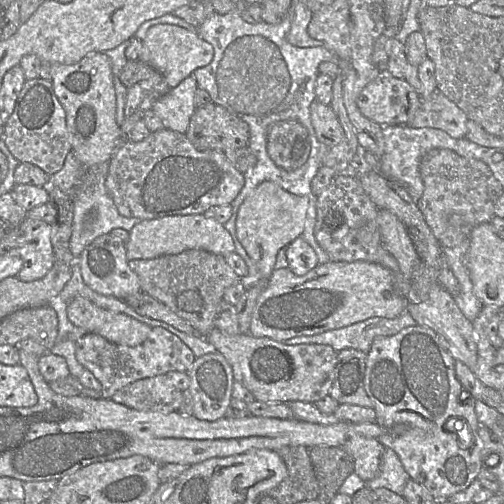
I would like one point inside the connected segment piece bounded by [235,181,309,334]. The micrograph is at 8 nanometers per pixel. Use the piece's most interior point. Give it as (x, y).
(270, 218)

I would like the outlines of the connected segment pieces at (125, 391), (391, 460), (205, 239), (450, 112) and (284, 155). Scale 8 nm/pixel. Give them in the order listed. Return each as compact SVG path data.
M167 374L137 380L120 390L111 399L139 411L170 413L178 411L182 391L176 388Z
M385 447L381 457L379 473L372 480L366 482L366 486L373 491L378 488L386 488L402 496L409 479L411 478L405 471L396 452Z
M204 214L165 216L142 220L132 228L126 243L126 256L128 261L152 259L164 255L177 255L190 249L201 249L224 256L235 252L235 245L225 227Z
M437 88L426 100L423 100L413 119L406 125L412 128L435 128L445 131L453 138L465 138L467 115Z
M294 120L276 122L268 129L266 148L278 167L286 171L297 170L307 162L310 155L308 131Z

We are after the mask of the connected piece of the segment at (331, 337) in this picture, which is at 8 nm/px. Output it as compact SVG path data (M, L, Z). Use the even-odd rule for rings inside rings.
M408 311L396 318L373 317L355 324L312 336L299 336L283 341L290 346L299 344L330 345L336 352L353 348L368 353L378 337L397 334L406 327L418 325Z

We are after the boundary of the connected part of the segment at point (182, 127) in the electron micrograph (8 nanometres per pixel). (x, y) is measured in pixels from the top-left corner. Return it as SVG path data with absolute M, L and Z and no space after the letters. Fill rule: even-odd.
M191 75L154 103L152 109L162 120L165 128L187 133L190 119L196 109L197 88L197 80Z

